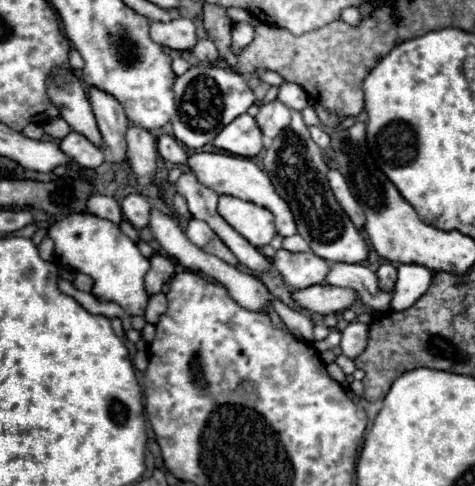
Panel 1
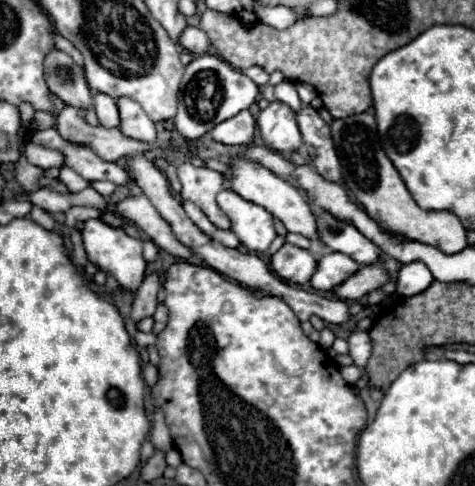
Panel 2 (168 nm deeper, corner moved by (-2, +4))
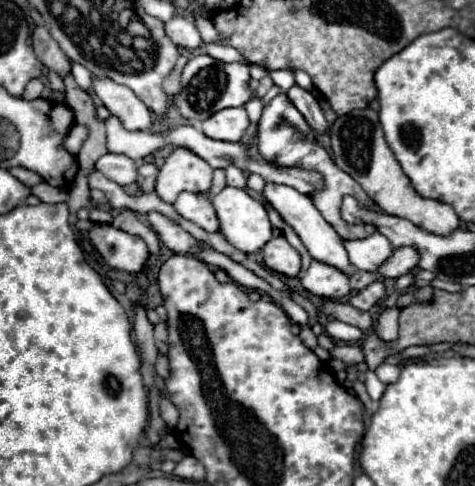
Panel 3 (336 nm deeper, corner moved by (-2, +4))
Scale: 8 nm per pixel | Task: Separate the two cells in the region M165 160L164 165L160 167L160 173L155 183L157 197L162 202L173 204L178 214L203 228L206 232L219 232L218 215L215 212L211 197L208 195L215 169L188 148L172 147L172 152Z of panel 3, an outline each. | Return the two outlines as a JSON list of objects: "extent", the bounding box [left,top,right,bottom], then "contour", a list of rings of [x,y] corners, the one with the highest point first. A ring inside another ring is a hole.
[{"extent":[155,147,215,204],"contour":[[[172,147],[156,179],[155,192],[162,202],[173,204],[180,193],[209,194],[215,169],[188,148]]]},{"extent":[173,191,219,232],"contour":[[[185,191],[178,195],[178,199],[174,201],[173,205],[178,214],[206,232],[219,232],[218,215],[209,195]]]}]

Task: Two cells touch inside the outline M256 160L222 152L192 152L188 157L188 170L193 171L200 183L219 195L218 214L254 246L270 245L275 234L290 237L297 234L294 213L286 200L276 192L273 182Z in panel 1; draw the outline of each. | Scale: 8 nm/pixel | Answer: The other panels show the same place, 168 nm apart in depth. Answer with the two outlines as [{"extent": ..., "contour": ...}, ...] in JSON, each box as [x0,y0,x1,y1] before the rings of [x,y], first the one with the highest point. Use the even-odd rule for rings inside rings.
[{"extent":[188,151,297,237],"contour":[[[199,151],[192,152],[188,157],[188,170],[193,171],[200,183],[212,188],[218,195],[235,196],[240,200],[267,208],[275,218],[277,234],[283,237],[294,236],[294,234],[297,234],[297,225],[292,209],[290,209],[286,200],[276,192],[273,182],[262,166],[260,164],[256,166],[254,163],[257,163],[256,160],[225,153],[225,151],[212,153]]]},{"extent":[217,195,277,248],"contour":[[[219,195],[217,210],[254,248],[270,245],[277,233],[272,212],[252,202],[235,196]]]}]

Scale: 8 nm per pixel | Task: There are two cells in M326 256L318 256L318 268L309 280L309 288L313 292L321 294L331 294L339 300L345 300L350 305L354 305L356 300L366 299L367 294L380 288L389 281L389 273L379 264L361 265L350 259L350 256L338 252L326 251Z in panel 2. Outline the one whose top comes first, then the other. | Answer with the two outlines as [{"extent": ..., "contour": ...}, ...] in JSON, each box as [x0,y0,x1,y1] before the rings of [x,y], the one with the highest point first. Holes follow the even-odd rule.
[{"extent":[309,251,363,294],"contour":[[[326,251],[326,256],[318,256],[318,268],[309,280],[309,288],[313,292],[330,294],[332,289],[342,284],[363,265],[354,262],[350,256],[338,252]]]},{"extent":[331,264,389,305],"contour":[[[379,264],[363,265],[352,276],[349,276],[342,284],[332,289],[331,295],[339,300],[345,300],[354,305],[356,300],[366,299],[367,294],[380,288],[389,281],[389,273]]]}]

